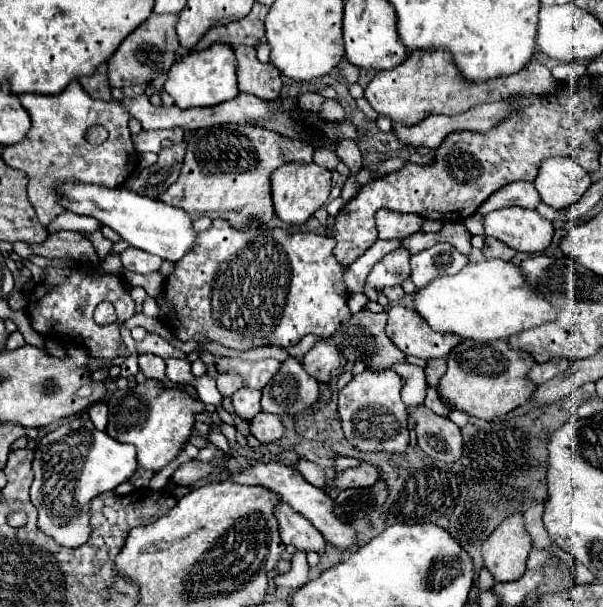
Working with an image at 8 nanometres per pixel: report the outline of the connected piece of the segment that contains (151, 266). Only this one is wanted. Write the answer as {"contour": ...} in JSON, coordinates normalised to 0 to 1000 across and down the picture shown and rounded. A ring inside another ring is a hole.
{"contour":[[[217,405],[207,415],[201,415],[201,432],[211,445],[231,448],[231,451],[257,448],[270,435],[270,428],[264,422],[254,422],[247,415],[234,415],[231,409],[217,409]]]}

